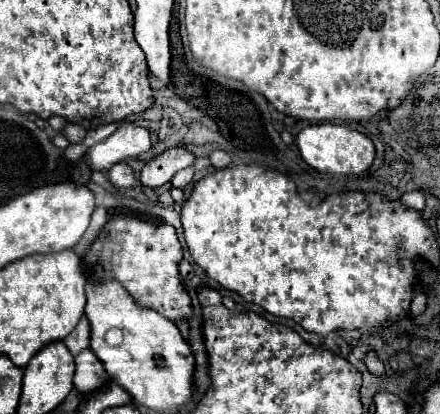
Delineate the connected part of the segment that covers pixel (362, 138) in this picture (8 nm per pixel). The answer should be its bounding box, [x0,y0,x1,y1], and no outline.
[297,124,375,176]

